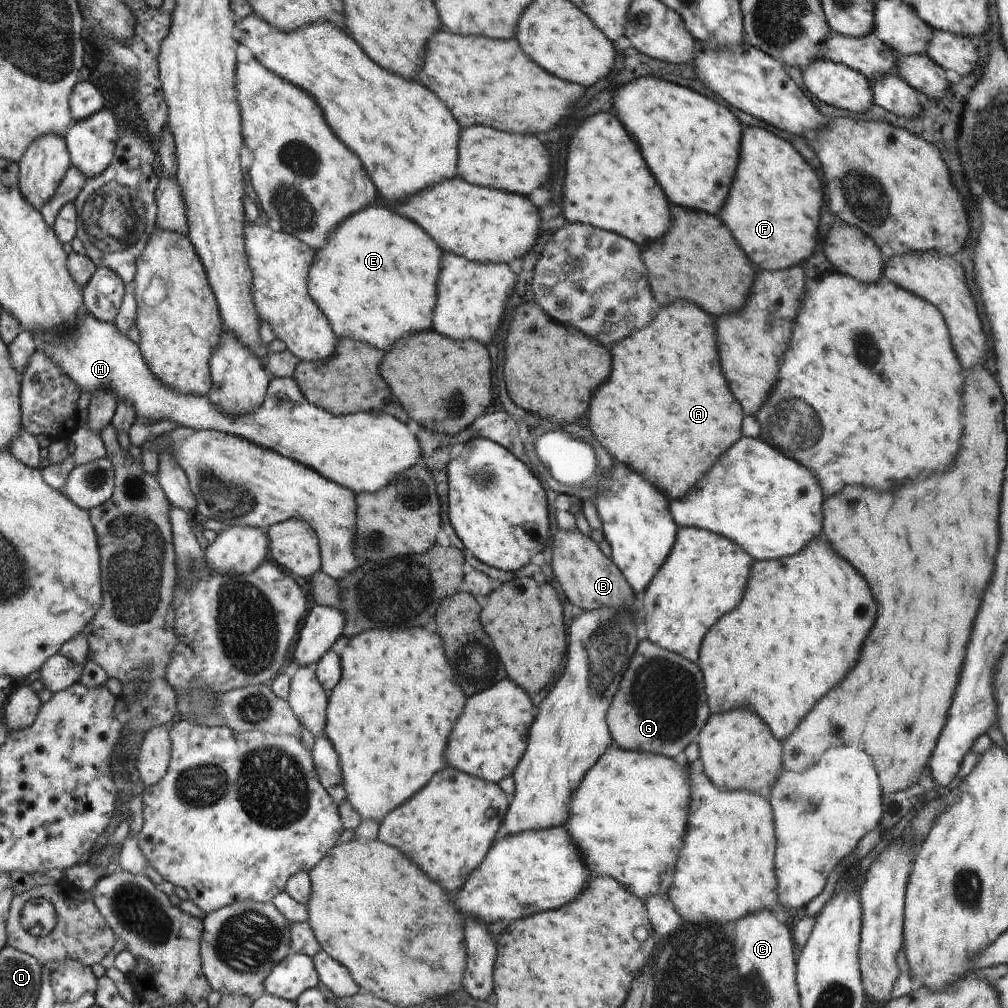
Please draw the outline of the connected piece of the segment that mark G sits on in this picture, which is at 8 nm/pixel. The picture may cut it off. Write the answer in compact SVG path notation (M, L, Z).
M643 636L607 712L607 723L616 746L628 751L656 753L675 759L690 742L694 742L710 714L700 669L696 663L692 664L679 653L662 648Z

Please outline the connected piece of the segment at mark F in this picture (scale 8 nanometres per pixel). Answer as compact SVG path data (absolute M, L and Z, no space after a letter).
M745 126L742 136L740 162L732 186L732 196L728 196L718 216L728 228L739 247L748 252L748 258L757 270L777 271L802 266L816 250L820 208L822 208L822 188L820 180L810 168L810 164L786 140L764 128Z

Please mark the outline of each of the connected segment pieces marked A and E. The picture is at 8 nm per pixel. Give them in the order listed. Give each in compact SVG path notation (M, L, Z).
M684 300L662 306L655 318L648 328L634 331L628 340L612 348L616 372L612 372L612 380L608 380L604 388L596 392L596 400L592 400L590 428L614 460L636 468L640 476L648 476L645 479L668 500L678 500L693 489L720 454L740 440L744 414L720 370L714 320L700 306Z
M372 204L344 220L331 236L328 248L315 251L307 283L312 300L322 309L337 337L350 337L389 351L396 340L432 328L442 250L420 225L383 205Z

